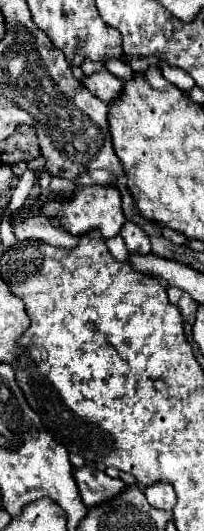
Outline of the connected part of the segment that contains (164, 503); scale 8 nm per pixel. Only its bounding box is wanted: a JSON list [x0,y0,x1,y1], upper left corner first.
[144,481,176,511]

